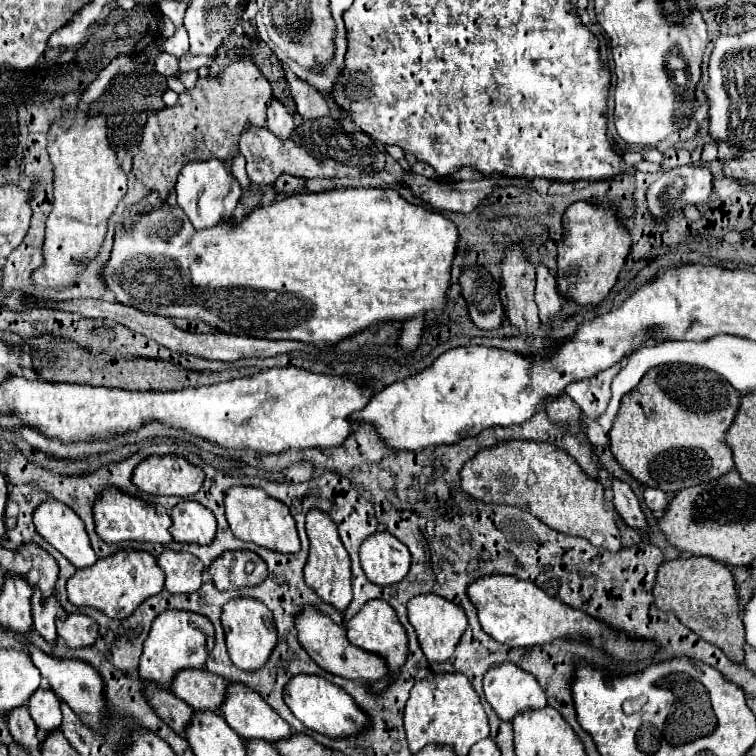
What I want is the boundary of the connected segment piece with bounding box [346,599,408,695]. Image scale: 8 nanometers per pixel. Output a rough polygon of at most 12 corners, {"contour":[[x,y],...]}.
{"contour":[[382,599],[368,601],[346,623],[348,641],[380,655],[388,681],[408,655],[406,629]]}

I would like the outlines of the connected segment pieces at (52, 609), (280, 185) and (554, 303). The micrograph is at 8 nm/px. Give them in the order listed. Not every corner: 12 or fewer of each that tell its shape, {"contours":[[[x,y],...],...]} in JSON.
{"contours":[[[32,593],[34,629],[50,643],[56,641],[56,619],[64,619],[56,595],[42,599]],[[284,175],[274,187],[280,193],[292,193],[304,187],[304,179]],[[536,267],[536,305],[548,327],[560,311],[554,275]]]}

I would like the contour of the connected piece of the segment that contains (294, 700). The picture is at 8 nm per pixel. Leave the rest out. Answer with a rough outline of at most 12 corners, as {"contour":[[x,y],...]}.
{"contour":[[294,675],[284,703],[306,727],[346,737],[368,727],[352,697]]}

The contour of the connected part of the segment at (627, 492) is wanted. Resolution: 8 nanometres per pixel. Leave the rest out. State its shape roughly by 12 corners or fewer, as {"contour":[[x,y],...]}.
{"contour":[[612,481],[614,507],[626,525],[648,531],[648,521],[634,491]]}

